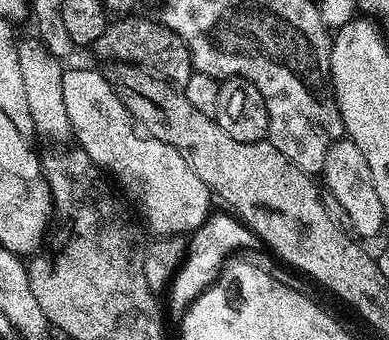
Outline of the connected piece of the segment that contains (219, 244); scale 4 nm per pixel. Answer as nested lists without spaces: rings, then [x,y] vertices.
[[[211,213],[210,217],[196,227],[189,235],[186,247],[186,256],[182,260],[182,267],[174,273],[168,287],[168,299],[170,298],[170,310],[175,316],[186,313],[186,309],[198,299],[209,287],[213,286],[223,266],[235,257],[237,250],[259,249],[260,243],[252,231],[246,227],[246,223],[233,213]]]

